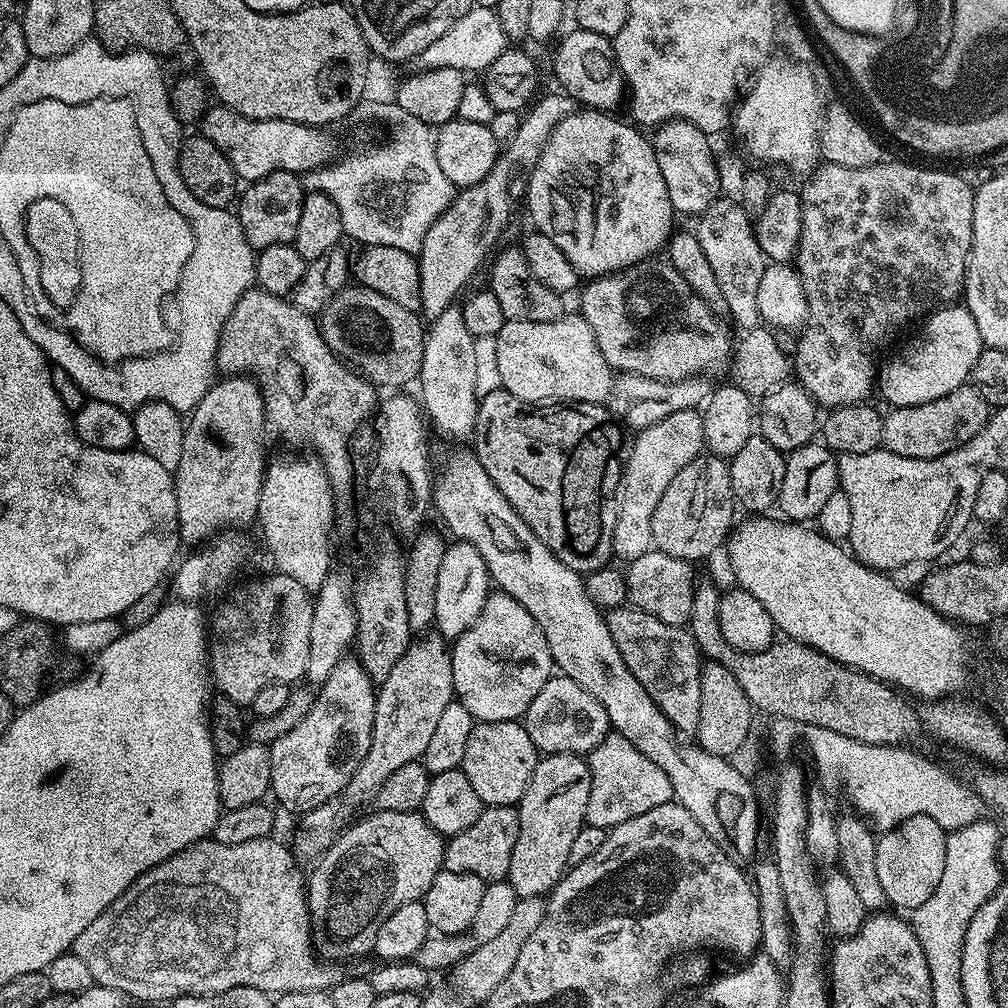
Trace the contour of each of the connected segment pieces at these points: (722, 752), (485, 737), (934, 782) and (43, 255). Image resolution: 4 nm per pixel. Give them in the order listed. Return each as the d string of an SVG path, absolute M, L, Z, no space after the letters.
M708 660L701 667L700 677L702 678L702 710L694 733L695 743L710 754L730 758L752 736L753 704L748 700L745 690L738 686L734 675L718 662Z
M481 720L470 730L462 767L478 798L482 798L486 806L516 806L519 805L522 794L526 794L526 786L532 781L537 759L538 750L520 720Z
M816 725L805 727L803 732L816 759L819 783L828 790L844 787L849 802L857 808L853 809L877 833L888 832L914 815L934 818L947 830L970 826L985 815L986 803L971 783L963 784L922 753L911 752L911 747L867 744Z
M36 199L27 208L24 228L37 264L36 275L45 294L54 305L69 309L81 286L80 235L73 214L57 199Z

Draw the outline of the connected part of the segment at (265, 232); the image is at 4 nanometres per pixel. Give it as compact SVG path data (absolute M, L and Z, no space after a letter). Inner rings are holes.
M275 172L266 174L266 178L261 180L251 181L245 188L248 189L245 192L243 189L238 196L238 215L246 241L252 249L293 243L298 234L298 218L302 218L302 202L306 195L301 177L294 172Z

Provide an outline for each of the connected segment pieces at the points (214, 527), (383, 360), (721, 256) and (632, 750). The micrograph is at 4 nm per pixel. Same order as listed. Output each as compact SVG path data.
M225 375L217 379L202 402L198 402L198 406L192 409L184 425L182 460L174 473L180 539L185 545L203 545L221 530L227 529L224 528L227 524L248 524L257 519L256 511L266 467L264 428L266 429L264 399L259 384L251 376Z
M349 286L319 313L318 323L332 351L360 375L367 376L377 389L400 390L403 384L419 377L426 324L413 309L398 306L394 298L386 298L378 290Z
M716 199L698 217L694 231L698 242L702 242L702 251L706 254L710 266L714 266L718 286L722 286L722 298L726 298L728 307L727 315L736 316L736 324L741 330L749 330L757 327L762 320L758 310L757 293L766 261L762 246L758 246L753 217L739 199L724 199Z
M609 731L608 736L593 752L587 753L590 766L590 802L586 802L587 826L598 826L605 830L617 828L622 822L630 822L630 818L638 818L638 814L646 814L646 810L654 810L654 806L662 806L673 799L670 778L642 750L638 750L629 740Z

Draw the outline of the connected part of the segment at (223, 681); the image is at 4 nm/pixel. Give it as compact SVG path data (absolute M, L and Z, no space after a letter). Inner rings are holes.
M271 574L257 584L248 584L236 600L228 600L216 612L210 640L210 679L227 700L241 706L251 706L258 690L267 684L295 685L305 679L306 662L310 662L310 622L313 597L294 578Z

